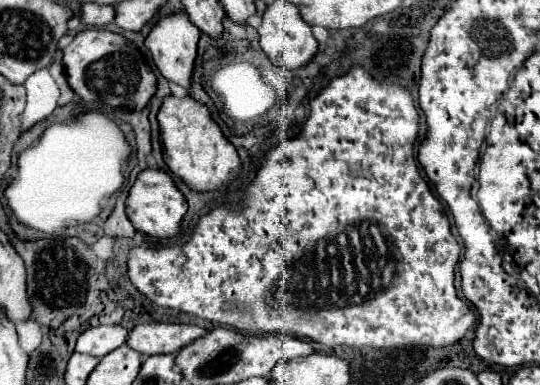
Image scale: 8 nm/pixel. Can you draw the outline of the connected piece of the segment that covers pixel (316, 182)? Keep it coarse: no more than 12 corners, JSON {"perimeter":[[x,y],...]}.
{"perimeter":[[362,66],[244,198],[128,252],[248,334],[452,346],[418,112]]}

